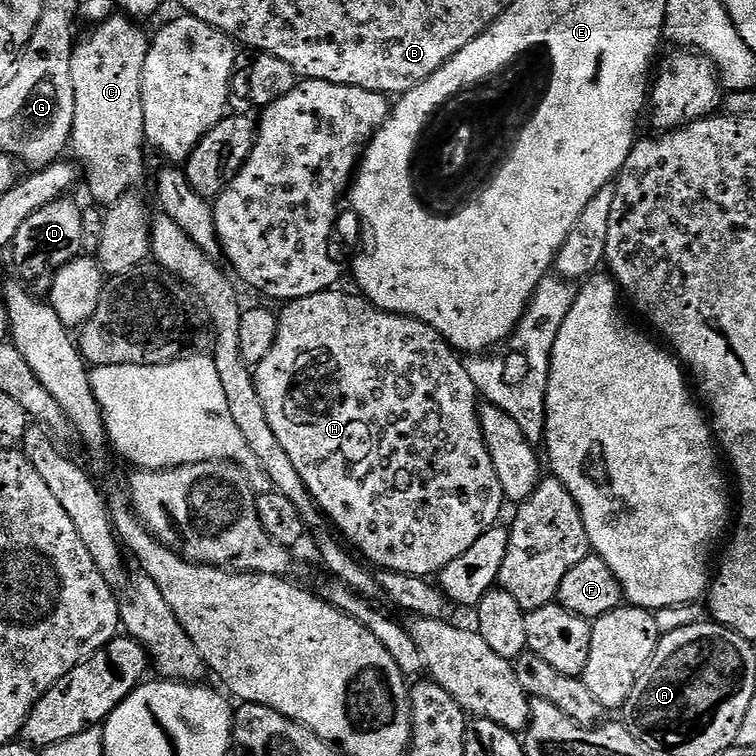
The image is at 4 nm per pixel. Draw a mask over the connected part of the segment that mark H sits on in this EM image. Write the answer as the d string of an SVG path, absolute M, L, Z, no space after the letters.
M340 291L310 294L306 298L287 301L281 307L284 309L279 309L278 338L274 338L270 354L266 354L266 358L262 358L262 362L254 368L258 398L262 398L270 430L274 430L278 443L286 450L290 462L294 462L306 490L310 490L310 494L316 499L316 505L330 521L331 527L369 565L377 564L377 569L387 572L432 578L446 566L450 566L454 558L466 554L466 550L470 550L470 546L474 546L474 542L478 542L478 538L482 538L486 530L497 527L499 520L496 519L506 507L502 482L498 482L498 474L494 471L494 462L490 462L490 450L486 450L482 434L478 393L474 382L470 382L468 365L461 353L448 344L446 338L442 338L442 334L434 330L434 326L426 326L426 322L418 322L413 316L383 312L359 294L351 296L348 292Z

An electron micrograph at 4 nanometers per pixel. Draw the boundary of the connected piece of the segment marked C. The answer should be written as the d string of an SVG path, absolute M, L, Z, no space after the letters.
M113 14L95 25L92 33L72 49L70 82L74 82L74 126L70 152L77 156L75 159L81 165L84 163L88 167L88 192L100 206L118 203L123 196L136 190L144 176L146 118L142 114L142 70L146 66L150 36L140 28L143 27L132 17Z

